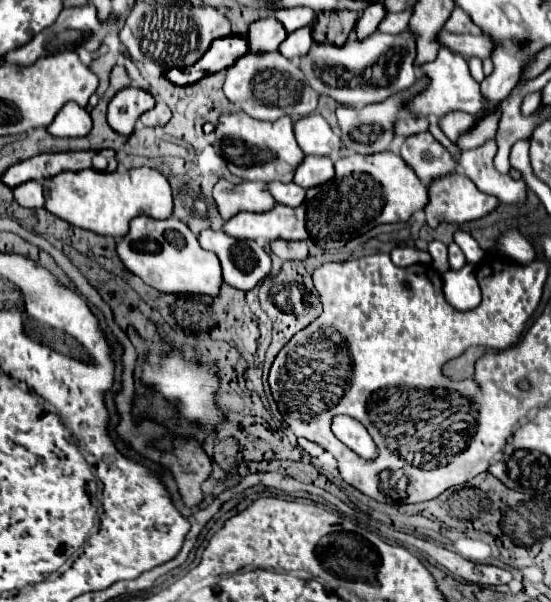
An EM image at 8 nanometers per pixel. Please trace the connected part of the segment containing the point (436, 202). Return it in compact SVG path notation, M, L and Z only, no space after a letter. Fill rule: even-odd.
M460 173L446 175L446 179L434 181L428 187L428 195L430 195L430 201L424 207L424 213L426 213L426 221L430 227L437 227L442 221L456 223L456 225L476 221L476 219L486 217L500 205L500 201L496 197L478 191L478 187L474 187L474 183L470 183L470 179L466 179L466 175L460 175Z

